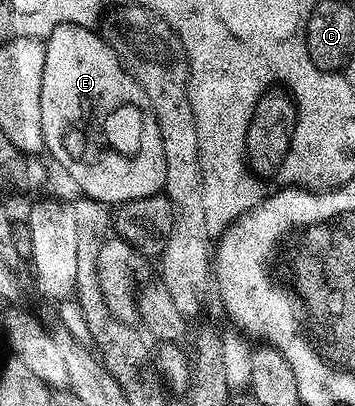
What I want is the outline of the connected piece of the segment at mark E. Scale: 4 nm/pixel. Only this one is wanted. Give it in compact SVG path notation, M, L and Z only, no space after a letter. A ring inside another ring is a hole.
M64 23L50 32L45 38L46 54L44 55L44 79L40 79L40 127L44 127L45 152L51 153L58 160L58 165L78 184L78 193L91 197L93 201L103 201L111 207L117 207L125 201L144 199L146 196L161 194L166 184L166 164L164 147L156 119L150 110L144 91L138 86L137 79L122 65L120 58L114 54L112 47L102 38L101 32L84 25Z

